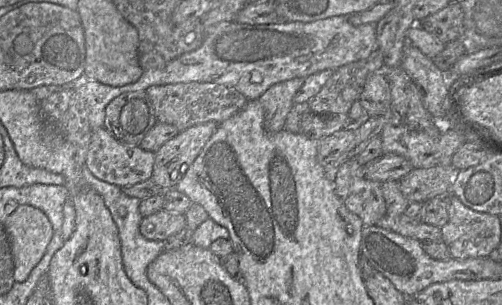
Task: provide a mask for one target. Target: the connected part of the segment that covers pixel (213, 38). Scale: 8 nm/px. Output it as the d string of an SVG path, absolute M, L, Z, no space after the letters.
M334 16L313 22L280 22L263 25L240 24L236 21L220 22L209 26L201 46L170 61L162 69L144 70L134 83L123 86L102 84L87 77L84 73L71 87L84 99L92 129L104 127L105 108L124 92L146 91L150 86L187 82L208 82L223 84L242 93L248 100L257 100L272 85L293 78L305 79L321 71L334 71L337 68L366 59L377 48L375 24L352 25L348 16Z

